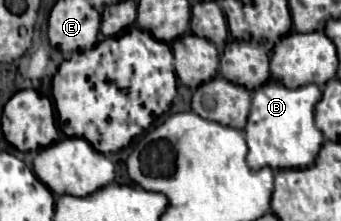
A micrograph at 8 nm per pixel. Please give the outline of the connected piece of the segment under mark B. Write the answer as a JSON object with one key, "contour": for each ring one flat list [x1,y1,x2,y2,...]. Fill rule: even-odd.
{"contour":[[266,83,258,87,252,95,252,107,246,123,246,143,248,143,248,165,258,167,310,167,314,163,324,135,314,125,314,105,320,99,318,85,302,85,298,89,288,89,282,85]]}

